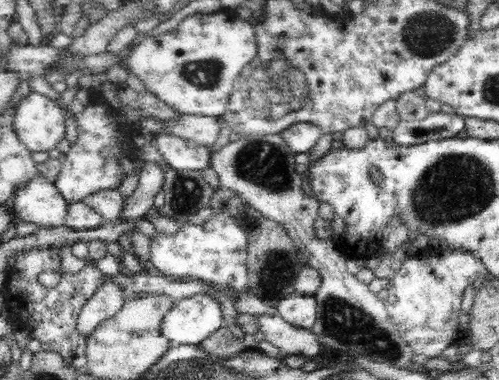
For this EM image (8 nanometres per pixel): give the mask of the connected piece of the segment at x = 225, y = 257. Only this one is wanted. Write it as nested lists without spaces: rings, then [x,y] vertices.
[[[217,213],[203,224],[185,224],[171,235],[165,236],[157,232],[151,238],[149,254],[151,263],[161,274],[169,274],[181,278],[181,281],[201,280],[204,283],[215,283],[229,287],[234,292],[247,291],[249,272],[247,262],[247,244],[249,238],[244,229],[239,227],[235,218],[226,213]]]

